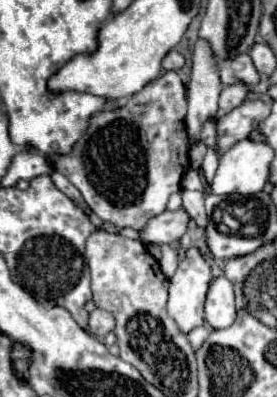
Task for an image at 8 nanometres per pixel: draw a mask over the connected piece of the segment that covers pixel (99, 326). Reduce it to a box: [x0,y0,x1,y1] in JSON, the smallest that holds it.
[89,309,115,339]

